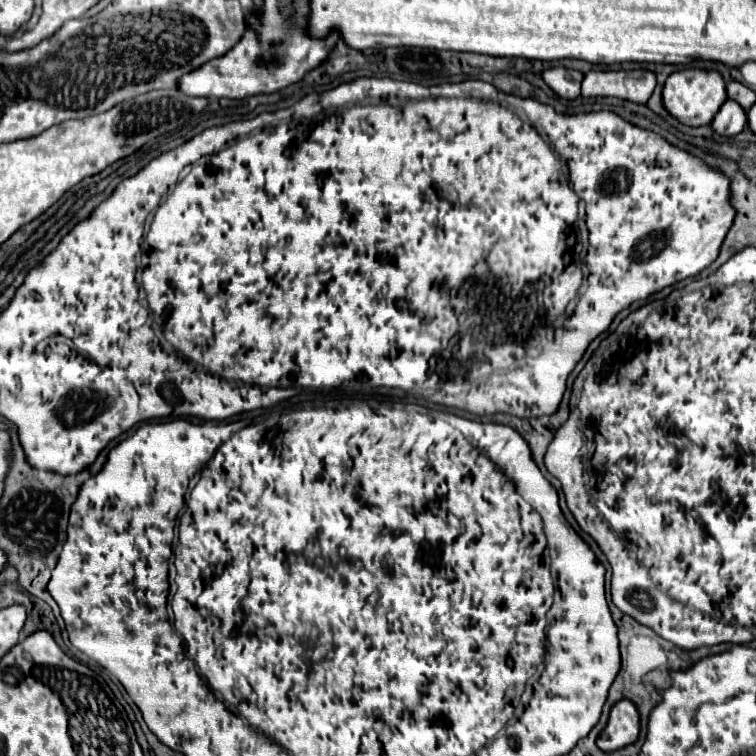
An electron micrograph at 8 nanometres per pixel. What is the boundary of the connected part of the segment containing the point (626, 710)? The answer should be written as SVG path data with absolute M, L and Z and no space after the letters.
M620 700L612 706L608 724L598 736L596 744L600 746L600 750L612 752L636 742L638 734L640 734L640 720L636 706L630 700Z

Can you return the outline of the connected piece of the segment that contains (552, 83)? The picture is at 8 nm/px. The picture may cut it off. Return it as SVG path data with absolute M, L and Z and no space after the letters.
M548 68L542 72L544 82L562 98L574 100L580 96L580 84L584 74L578 70L568 70L568 68Z

